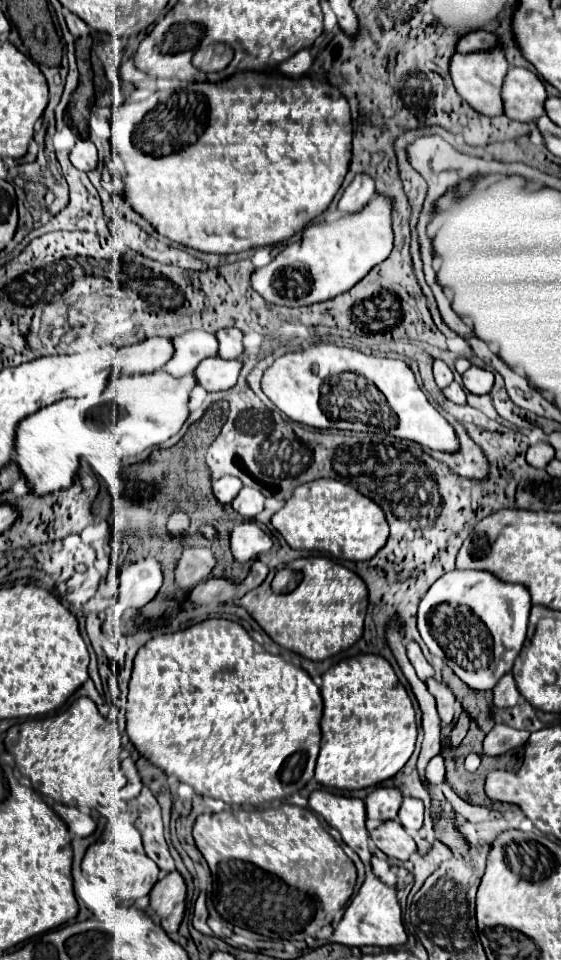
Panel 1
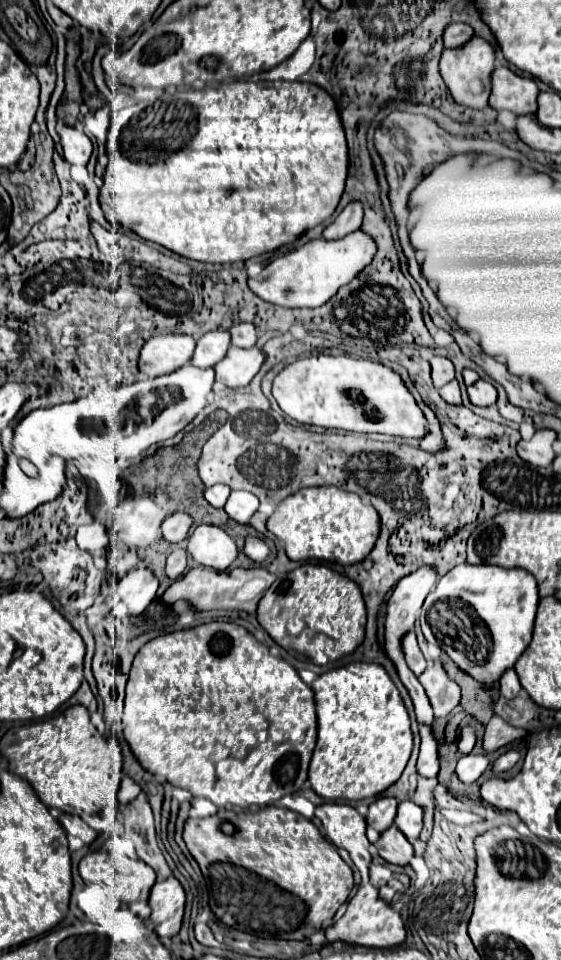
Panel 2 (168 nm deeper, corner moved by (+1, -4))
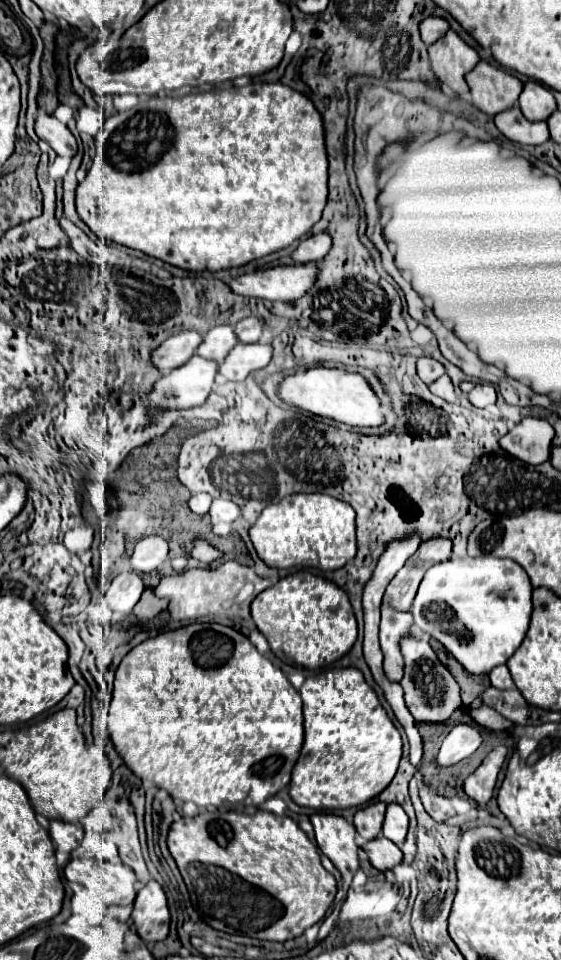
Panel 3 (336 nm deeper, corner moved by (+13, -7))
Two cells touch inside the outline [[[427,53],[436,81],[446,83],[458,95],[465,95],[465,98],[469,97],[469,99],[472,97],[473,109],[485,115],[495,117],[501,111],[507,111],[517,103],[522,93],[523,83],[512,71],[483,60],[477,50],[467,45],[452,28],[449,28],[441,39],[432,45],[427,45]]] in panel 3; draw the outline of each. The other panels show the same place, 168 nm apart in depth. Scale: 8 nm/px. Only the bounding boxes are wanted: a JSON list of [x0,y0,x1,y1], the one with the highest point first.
[[427,28,482,97],[465,59,523,116]]

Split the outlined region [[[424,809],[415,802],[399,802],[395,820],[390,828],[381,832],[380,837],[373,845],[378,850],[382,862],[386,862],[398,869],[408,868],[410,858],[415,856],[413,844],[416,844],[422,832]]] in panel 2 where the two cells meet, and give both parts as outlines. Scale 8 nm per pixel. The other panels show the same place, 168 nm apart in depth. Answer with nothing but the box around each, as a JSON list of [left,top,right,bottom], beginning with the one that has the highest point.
[[393,801,424,844],[373,823,415,869]]

